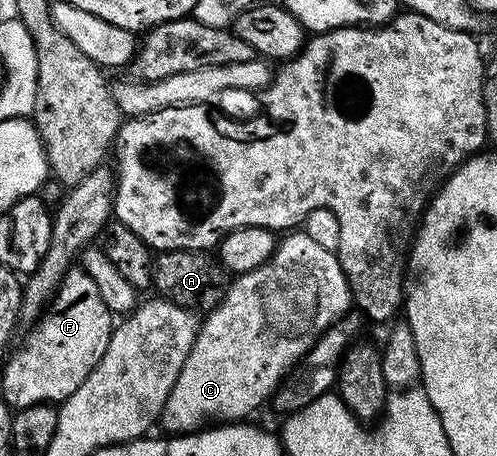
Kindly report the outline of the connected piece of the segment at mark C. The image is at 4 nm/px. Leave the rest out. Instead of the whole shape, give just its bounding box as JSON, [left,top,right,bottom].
[158,232,353,435]

